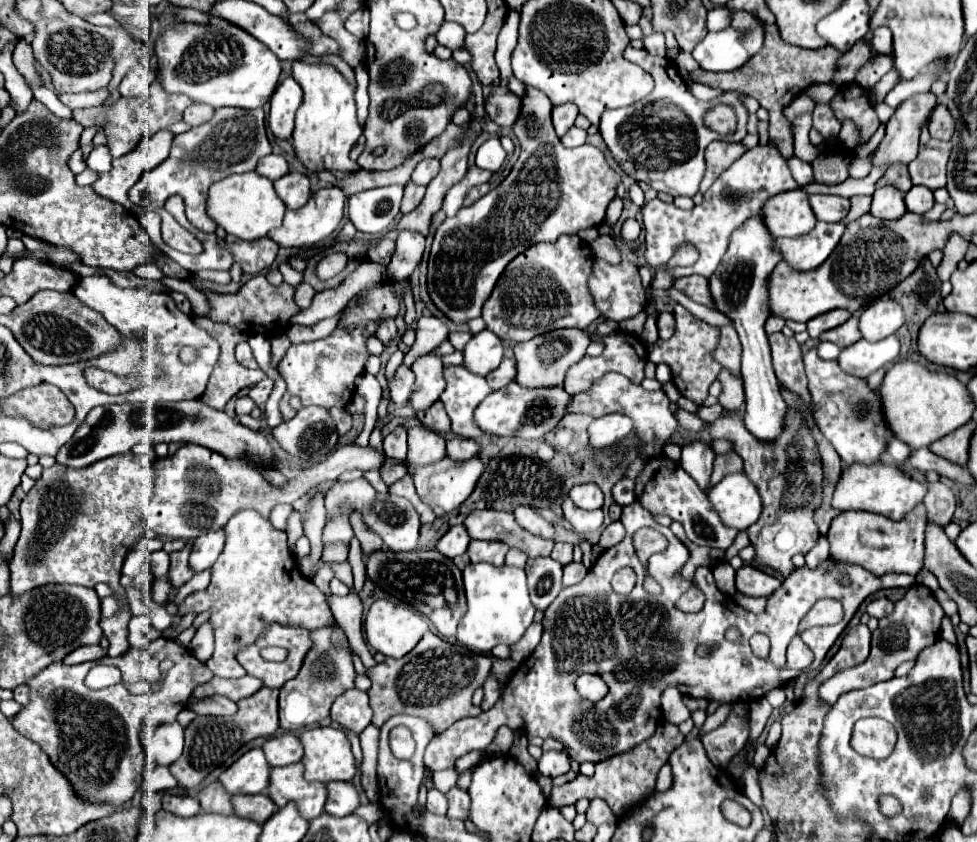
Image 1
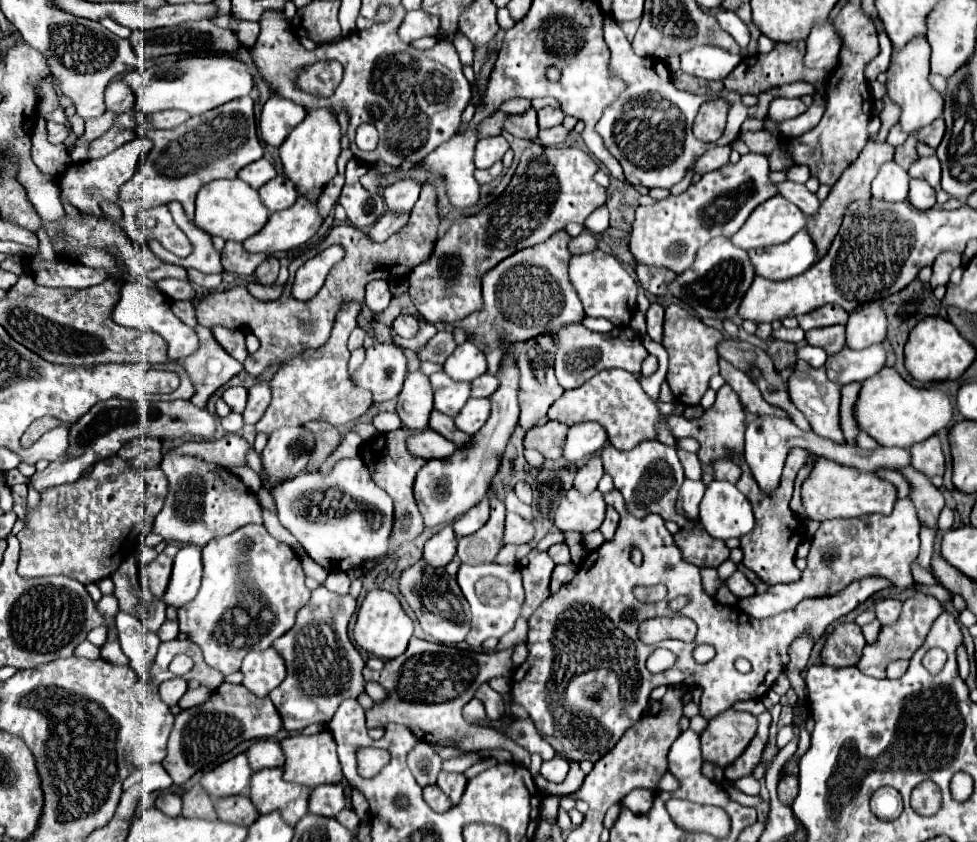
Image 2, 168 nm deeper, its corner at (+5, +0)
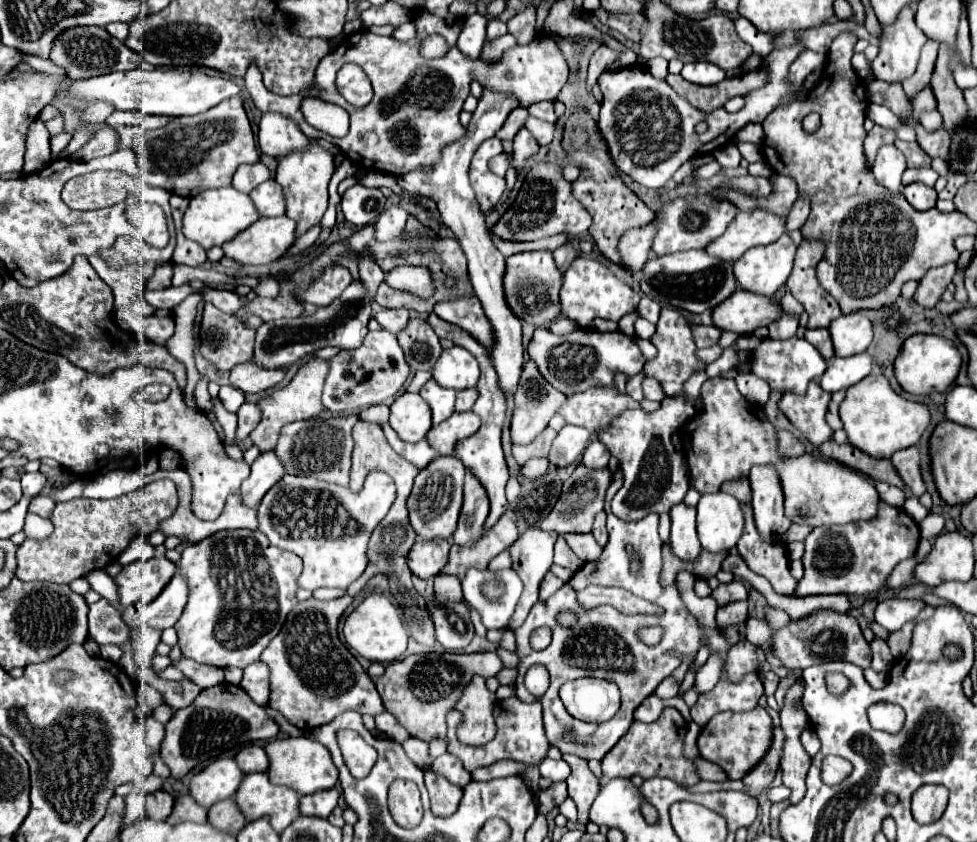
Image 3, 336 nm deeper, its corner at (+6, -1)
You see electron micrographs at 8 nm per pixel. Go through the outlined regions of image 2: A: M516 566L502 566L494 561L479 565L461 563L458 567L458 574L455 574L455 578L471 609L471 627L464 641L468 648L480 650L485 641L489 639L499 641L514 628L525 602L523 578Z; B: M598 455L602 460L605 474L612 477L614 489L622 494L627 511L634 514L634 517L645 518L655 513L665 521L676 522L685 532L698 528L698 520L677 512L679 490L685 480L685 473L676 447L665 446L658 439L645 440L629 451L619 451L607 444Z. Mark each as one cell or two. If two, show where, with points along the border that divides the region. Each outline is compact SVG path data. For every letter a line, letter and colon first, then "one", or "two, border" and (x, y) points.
A: one
B: one

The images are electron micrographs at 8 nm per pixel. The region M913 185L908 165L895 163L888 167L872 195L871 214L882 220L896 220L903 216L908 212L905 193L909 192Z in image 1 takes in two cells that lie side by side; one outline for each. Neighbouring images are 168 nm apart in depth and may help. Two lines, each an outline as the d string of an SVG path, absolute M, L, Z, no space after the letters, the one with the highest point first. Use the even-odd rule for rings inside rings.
M895 163L895 165L888 167L888 171L885 172L885 175L878 182L878 185L886 184L894 184L902 192L909 192L914 184L912 184L908 165Z
M894 184L877 185L872 195L871 214L882 220L896 220L908 212L905 193Z

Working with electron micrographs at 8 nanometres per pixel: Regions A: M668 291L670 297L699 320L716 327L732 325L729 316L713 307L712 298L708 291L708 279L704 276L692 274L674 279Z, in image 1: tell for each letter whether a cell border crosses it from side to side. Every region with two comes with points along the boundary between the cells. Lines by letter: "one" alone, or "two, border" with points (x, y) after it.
A: two, border (670, 289), (678, 290), (695, 302), (712, 307)

